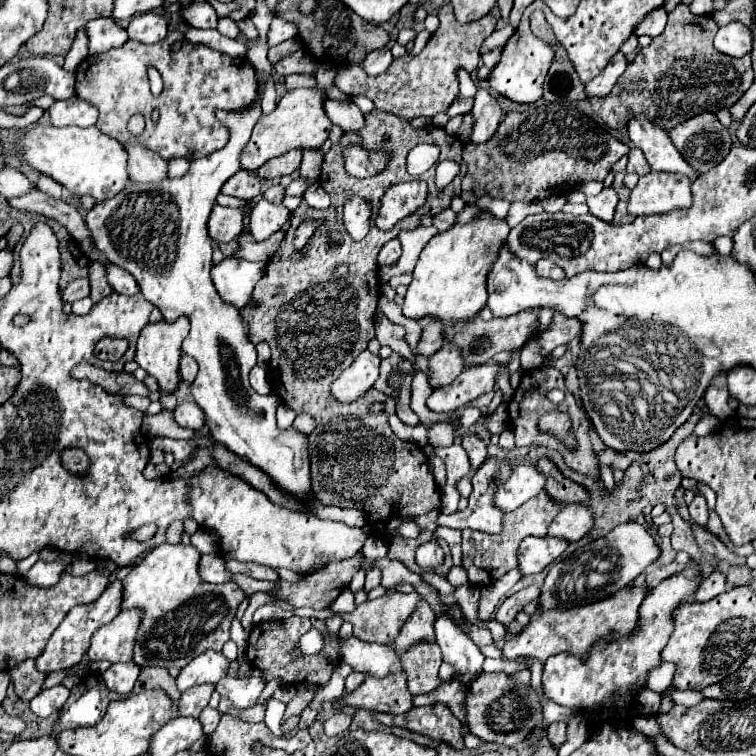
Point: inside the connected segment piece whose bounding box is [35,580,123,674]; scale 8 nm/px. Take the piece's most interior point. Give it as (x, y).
(70, 641)

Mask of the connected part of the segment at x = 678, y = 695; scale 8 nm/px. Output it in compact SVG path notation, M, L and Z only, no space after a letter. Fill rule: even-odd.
M675 690L671 692L671 698L676 704L690 708L699 704L704 699L704 696L697 690Z

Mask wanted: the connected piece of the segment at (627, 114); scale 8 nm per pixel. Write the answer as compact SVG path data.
M679 4L673 12L669 12L669 22L667 28L661 36L653 38L647 48L641 48L637 58L627 66L627 70L619 76L619 82L615 88L601 98L589 98L595 114L599 114L607 126L625 132L627 118L633 118L637 114L649 116L651 122L657 126L671 130L673 126L693 118L695 114L703 112L719 112L719 110L729 110L753 84L753 68L751 68L751 58L731 58L725 54L719 54L713 48L713 34L717 32L717 24L713 22L711 16L693 16L685 4Z

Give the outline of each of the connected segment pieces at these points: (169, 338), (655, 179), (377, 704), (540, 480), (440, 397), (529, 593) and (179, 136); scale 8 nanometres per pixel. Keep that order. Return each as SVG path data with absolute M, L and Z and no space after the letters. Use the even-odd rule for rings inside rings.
M179 318L175 324L167 324L165 320L157 324L149 324L143 328L139 340L137 340L137 350L135 350L135 362L139 368L143 368L149 376L153 376L159 384L161 392L175 394L179 386L179 360L181 360L181 342L187 336L189 322L187 318Z
M649 172L639 178L631 190L629 212L641 214L663 214L675 208L691 206L691 180L683 174L671 172Z
M405 672L389 674L385 678L371 678L367 676L365 682L337 700L337 708L365 708L371 712L385 712L385 714L405 714L411 710L411 694L407 690Z
M515 466L511 476L495 492L495 506L503 512L517 510L529 498L539 494L545 486L545 478L535 470L535 466Z
M493 364L467 368L459 374L459 378L455 378L455 382L433 390L433 394L427 398L427 408L433 412L451 412L463 408L477 396L493 390L495 374L497 366Z
M529 586L529 588L525 588L525 590L519 590L517 594L509 596L509 598L499 606L499 610L497 610L497 614L495 614L495 620L501 622L503 626L509 626L509 624L515 620L515 616L517 616L529 602L533 602L533 600L537 600L537 598L539 598L539 588L537 588L537 586Z
M169 32L165 40L157 44L141 44L135 40L125 42L121 48L113 48L99 56L89 56L77 68L77 96L89 100L99 108L97 128L121 144L143 144L149 150L161 154L163 160L203 158L227 144L229 130L223 126L215 110L239 112L251 106L257 98L255 68L247 58L231 58L215 52L203 44L189 44L181 32ZM175 42L181 42L177 52L171 50ZM153 66L163 76L163 92L153 96L149 90L147 68ZM159 110L159 122L151 120L151 112ZM133 114L145 118L145 130L133 136L127 130L127 122Z

